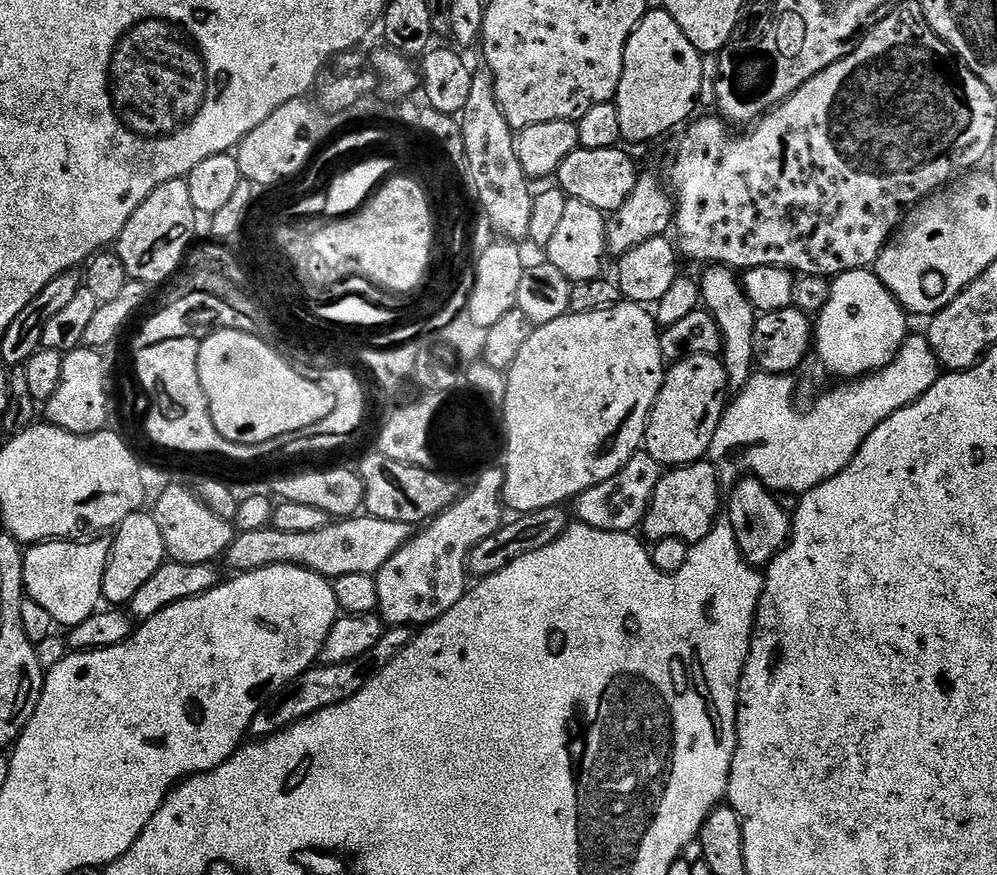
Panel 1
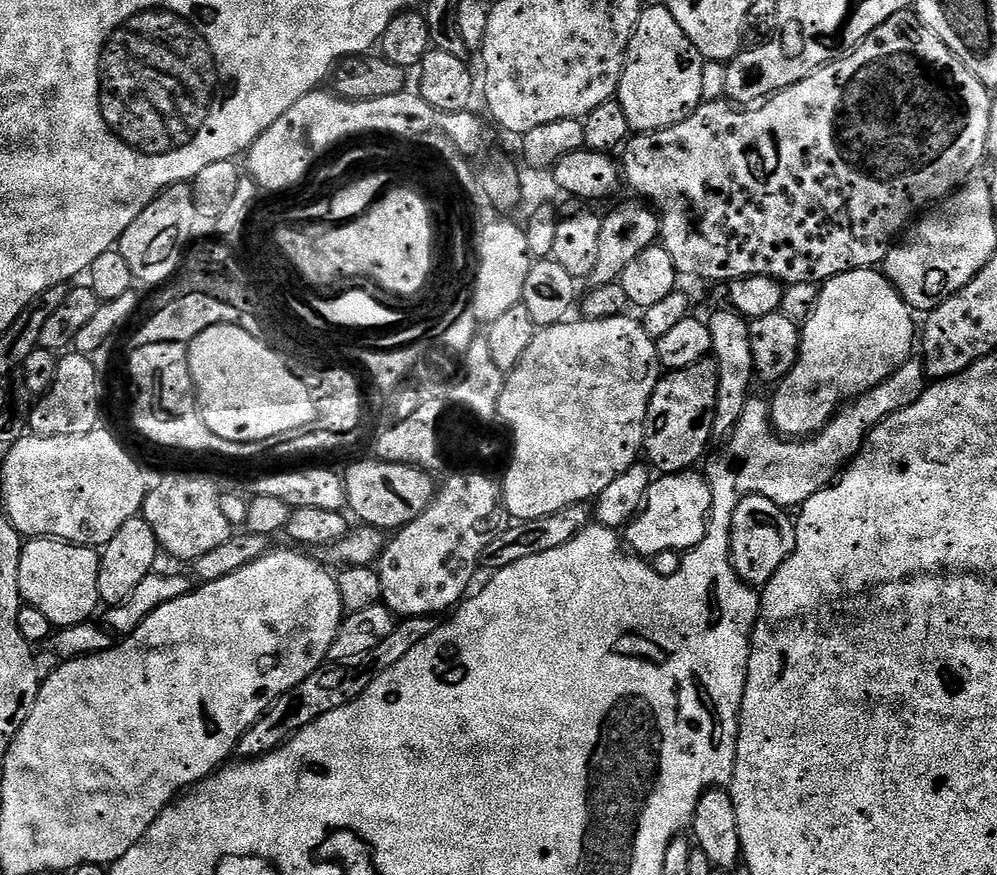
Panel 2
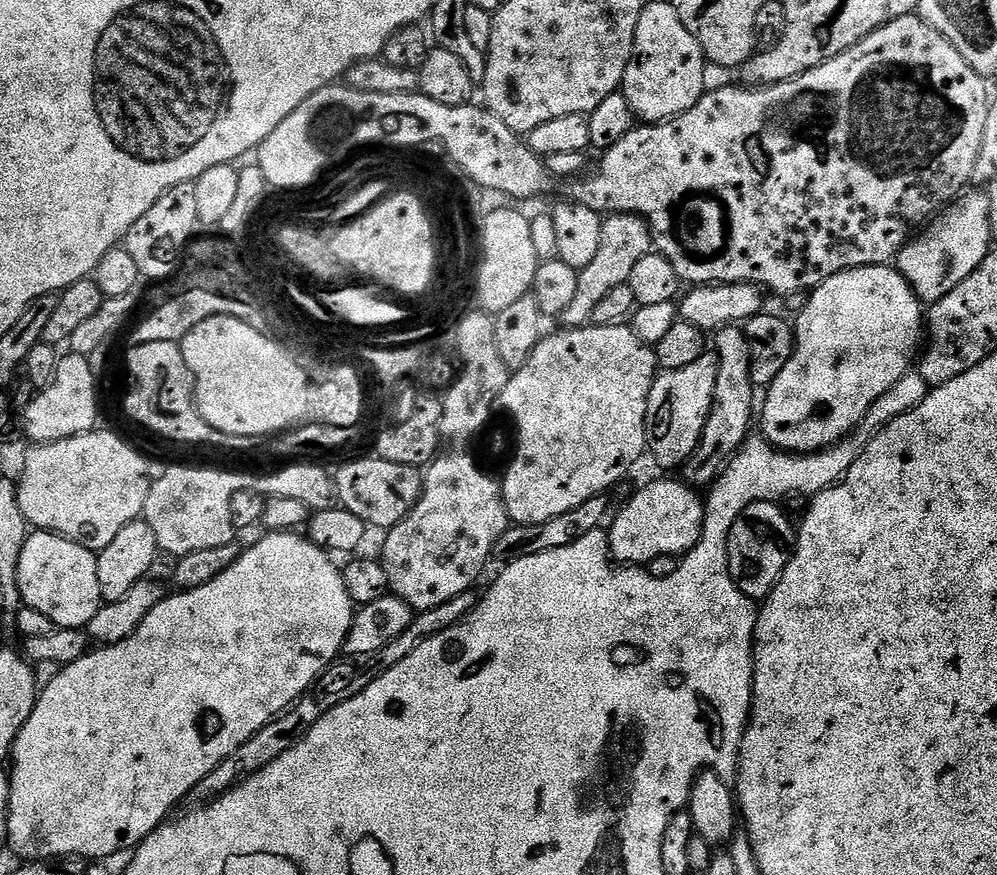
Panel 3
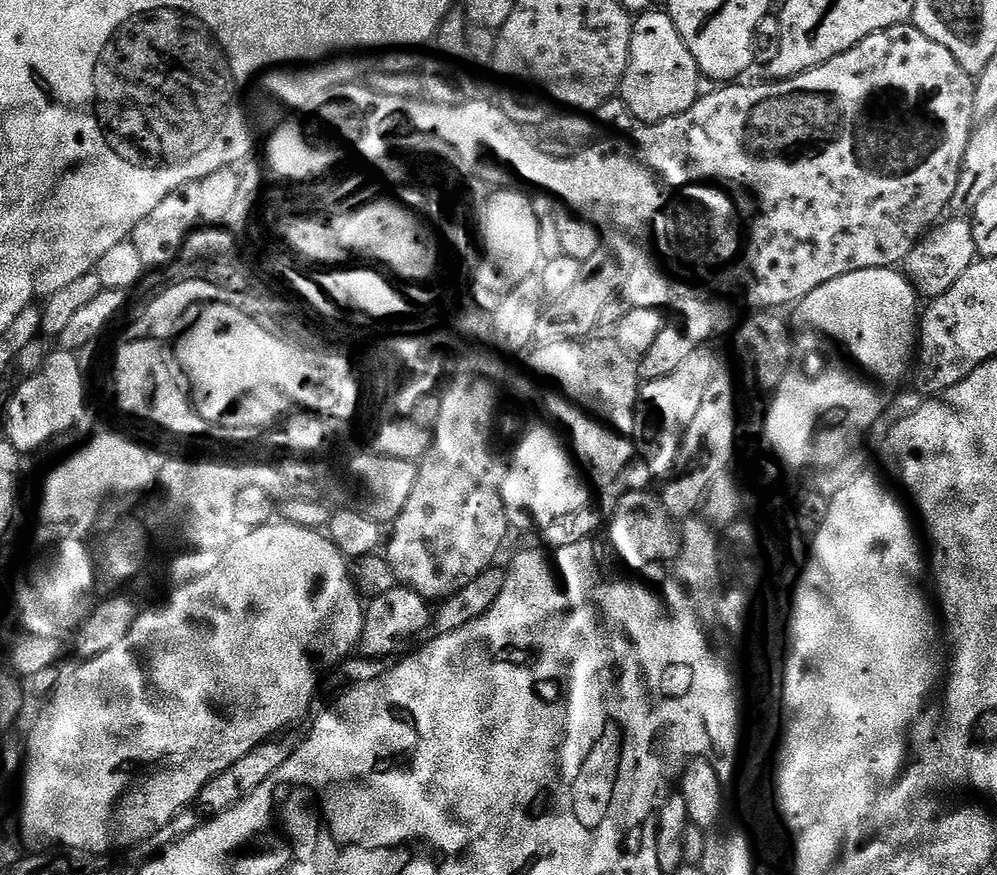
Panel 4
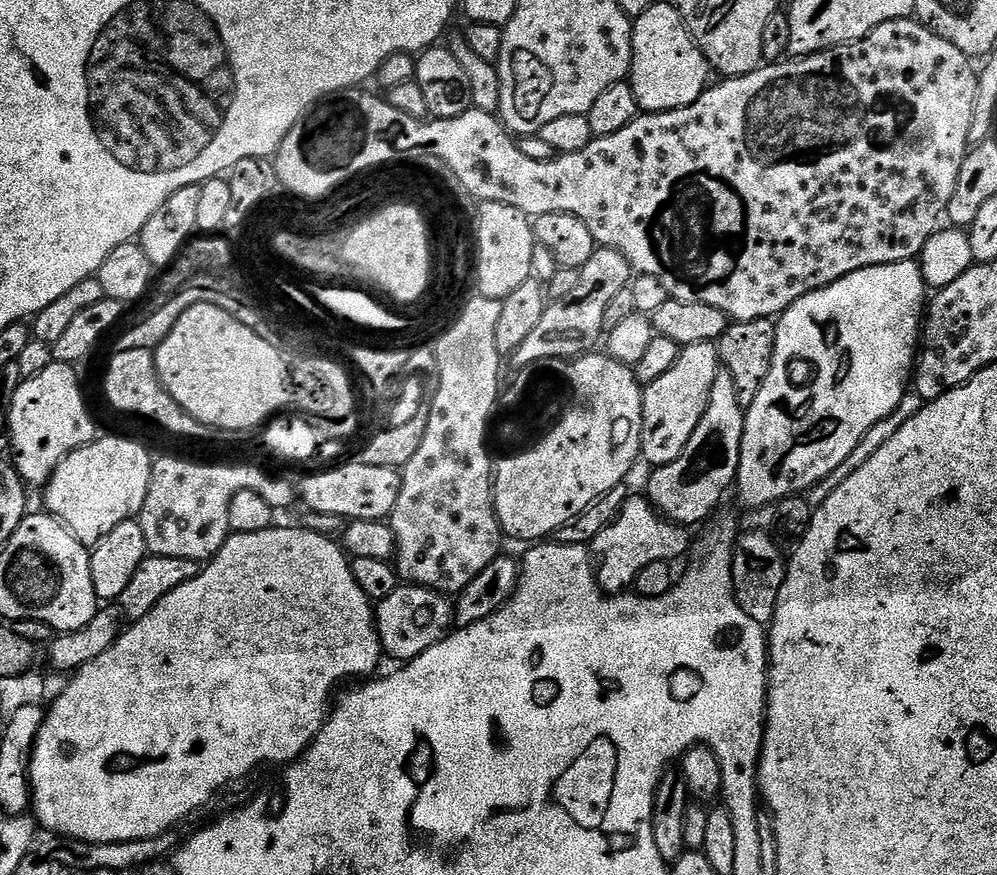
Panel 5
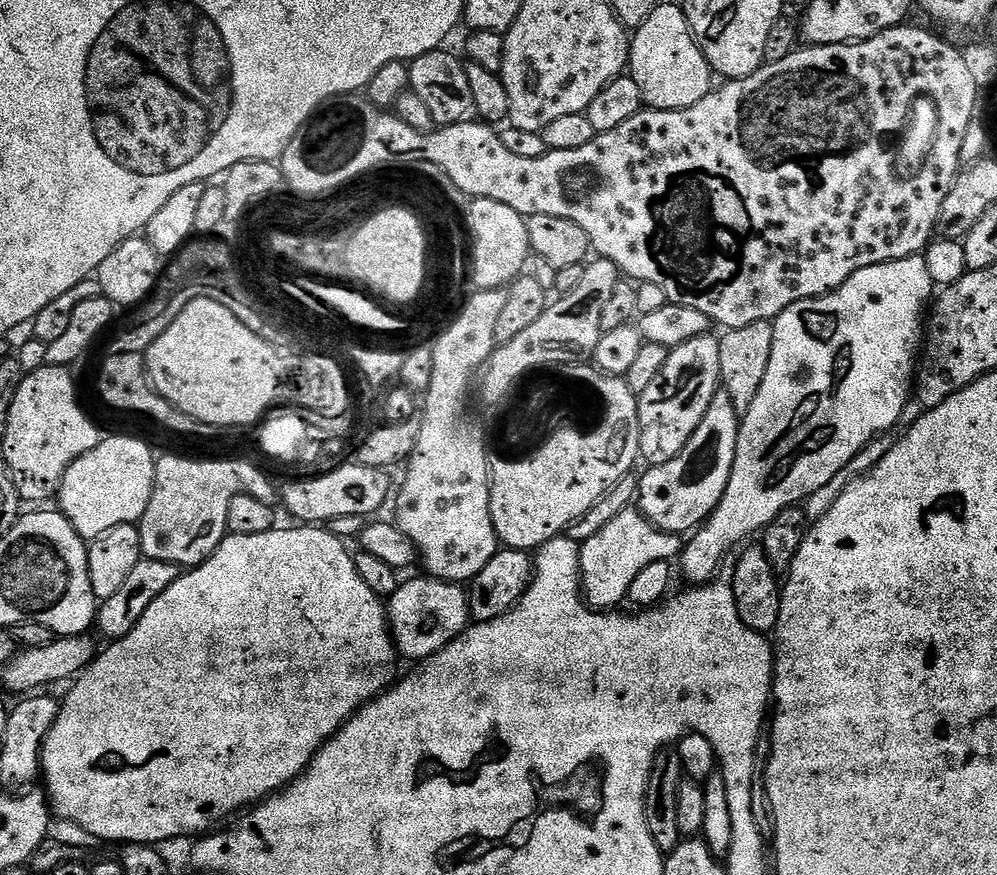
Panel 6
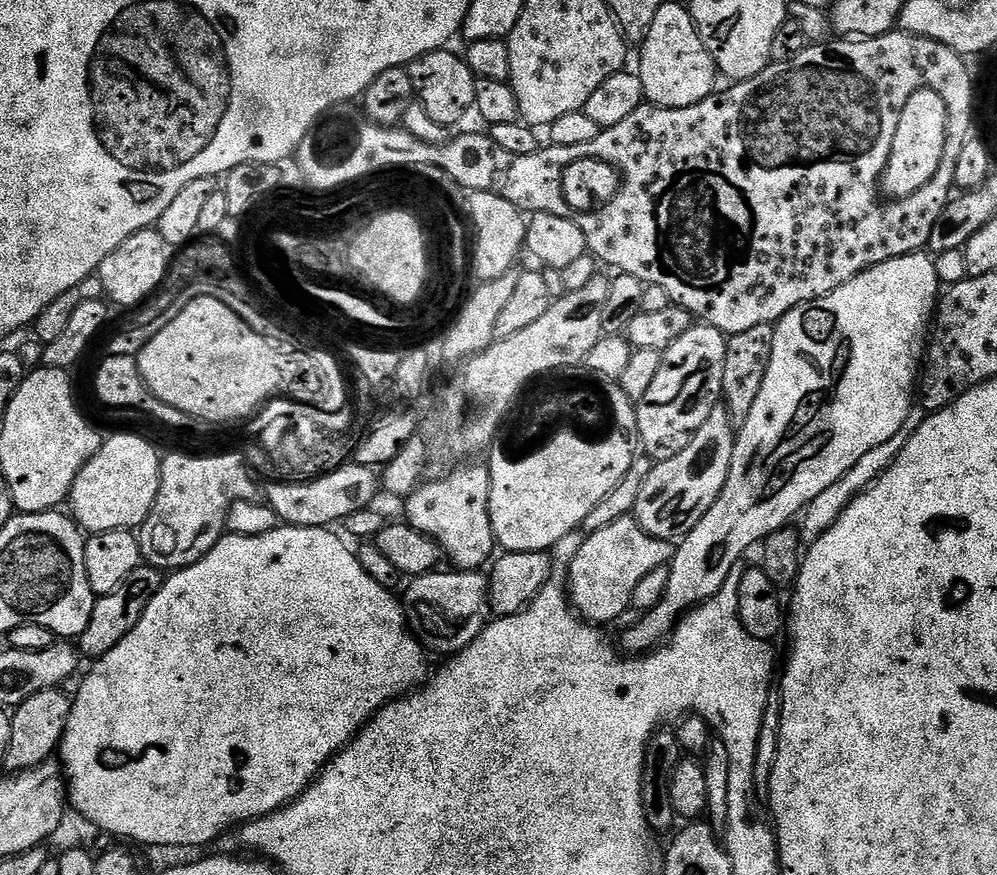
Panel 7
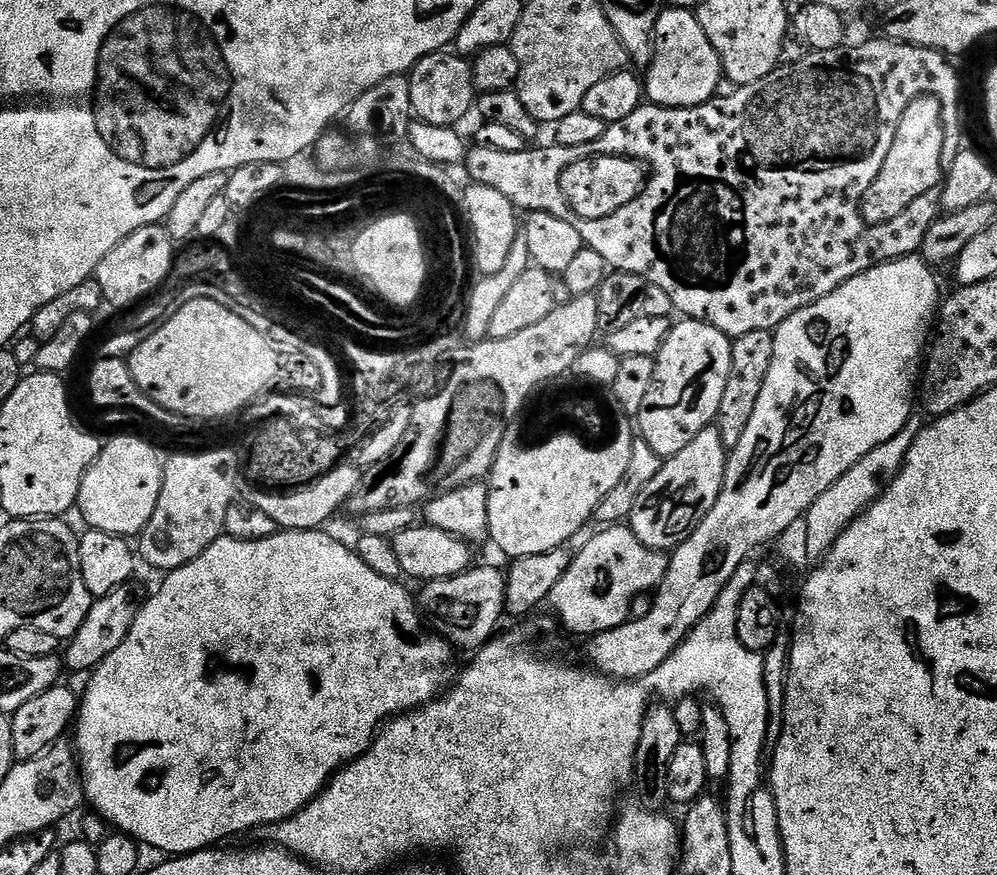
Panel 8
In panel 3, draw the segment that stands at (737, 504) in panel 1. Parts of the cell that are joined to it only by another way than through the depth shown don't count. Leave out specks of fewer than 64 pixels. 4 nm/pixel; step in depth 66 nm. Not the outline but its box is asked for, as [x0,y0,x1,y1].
[728,501,798,601]

